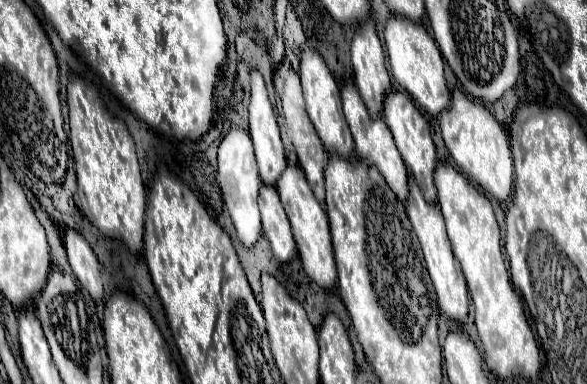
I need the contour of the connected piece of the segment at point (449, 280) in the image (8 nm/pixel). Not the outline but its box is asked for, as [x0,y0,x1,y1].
[407,174,469,322]

